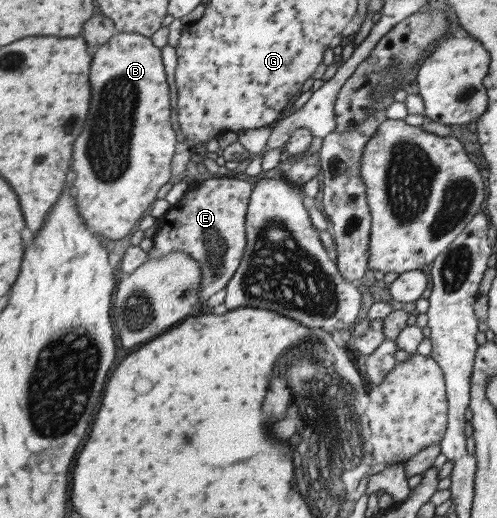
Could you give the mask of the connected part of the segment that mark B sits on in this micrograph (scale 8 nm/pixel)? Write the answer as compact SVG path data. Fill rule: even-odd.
M116 33L107 43L101 45L97 53L95 53L95 65L91 63L91 75L89 75L89 81L91 81L91 103L89 103L89 115L87 121L85 121L85 127L81 131L81 135L75 139L75 145L73 145L73 169L75 169L75 177L73 179L73 193L76 201L76 208L82 215L84 222L91 231L103 235L112 240L123 239L133 227L137 225L137 221L145 215L145 211L151 207L157 199L157 193L159 189L169 182L172 177L171 166L172 159L175 155L177 137L175 136L175 130L171 125L171 91L169 90L169 83L167 83L167 75L165 74L165 68L163 66L161 49L157 48L152 43L152 38L146 35L138 33Z

